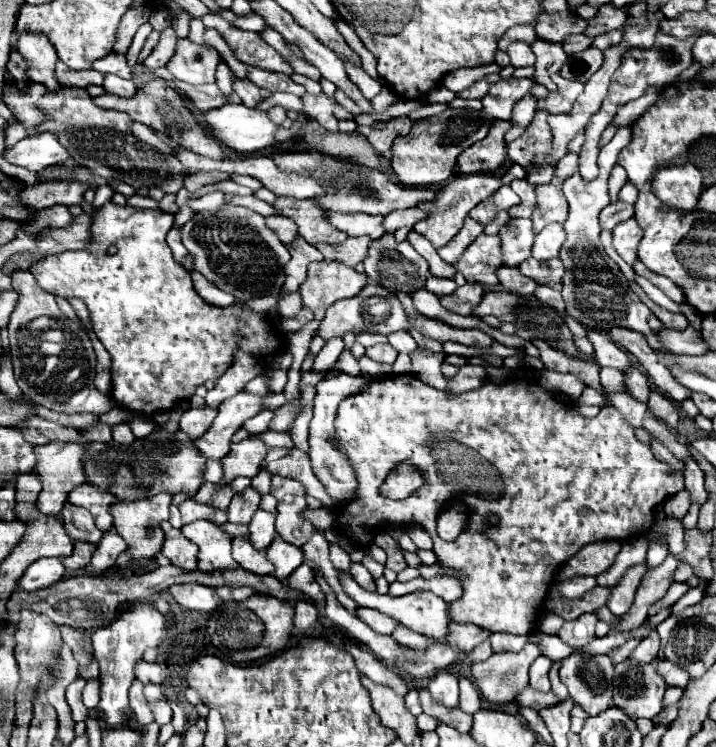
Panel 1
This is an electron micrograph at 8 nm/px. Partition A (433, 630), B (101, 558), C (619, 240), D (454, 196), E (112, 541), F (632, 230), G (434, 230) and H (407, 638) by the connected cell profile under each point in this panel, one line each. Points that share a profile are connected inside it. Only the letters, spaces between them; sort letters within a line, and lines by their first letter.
A
B E
C F
D G
H

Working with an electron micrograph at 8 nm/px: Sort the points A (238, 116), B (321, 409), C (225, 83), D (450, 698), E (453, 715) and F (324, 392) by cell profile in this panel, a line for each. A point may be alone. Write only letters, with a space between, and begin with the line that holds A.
A
B F
C
D
E

